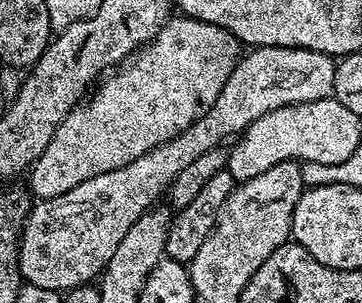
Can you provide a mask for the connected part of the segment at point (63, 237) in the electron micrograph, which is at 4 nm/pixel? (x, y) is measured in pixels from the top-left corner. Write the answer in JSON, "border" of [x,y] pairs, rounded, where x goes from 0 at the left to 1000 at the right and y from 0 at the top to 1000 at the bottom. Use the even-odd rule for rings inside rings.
{"border":[[[718,149],[685,175],[693,175],[685,188],[663,185],[588,353],[508,439],[417,488],[345,551],[235,591],[174,644],[116,653],[83,686],[52,776],[52,908],[66,931],[260,931],[354,772],[356,749],[425,680],[425,660],[486,574],[610,465],[610,439],[627,452],[669,442],[696,399],[765,353],[854,340],[923,310],[931,201],[912,175],[773,149]]]}

